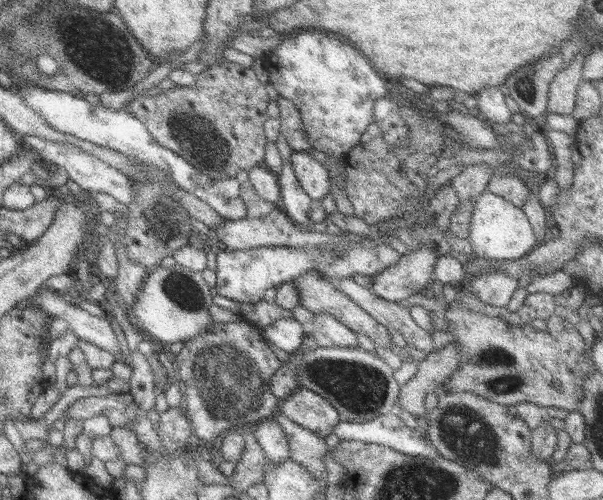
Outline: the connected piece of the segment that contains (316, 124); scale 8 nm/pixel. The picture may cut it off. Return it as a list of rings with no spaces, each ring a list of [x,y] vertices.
[[[316,30],[285,35],[269,56],[267,70],[271,70],[270,84],[275,87],[279,97],[289,100],[299,109],[303,129],[307,134],[307,143],[311,148],[344,160],[353,147],[360,145],[362,134],[375,122],[373,117],[375,102],[379,98],[389,97],[391,91],[388,87],[389,82],[378,74],[367,58],[353,48],[353,45],[349,46],[350,43],[343,40],[330,33]]]

